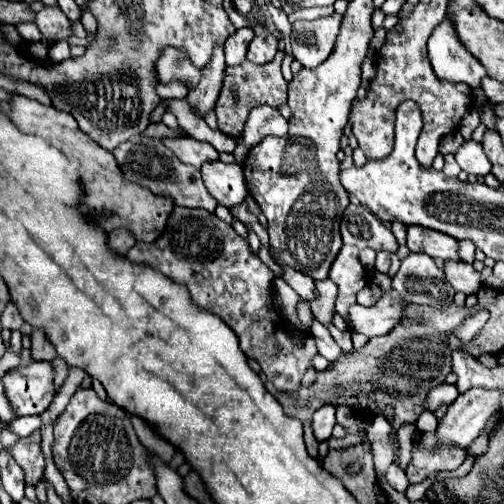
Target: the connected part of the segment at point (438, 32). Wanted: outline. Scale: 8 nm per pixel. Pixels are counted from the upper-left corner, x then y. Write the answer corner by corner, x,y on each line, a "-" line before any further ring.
444,17
444,21
432,31
428,39
428,57
434,73
452,83
466,83
476,89
486,75
480,61
460,45
456,29
452,29
452,21
448,21
448,17

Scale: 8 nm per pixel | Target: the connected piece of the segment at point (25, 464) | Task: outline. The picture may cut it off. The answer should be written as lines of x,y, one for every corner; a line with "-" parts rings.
34,431
30,437
20,439
16,445
10,447
12,457
16,459
16,463
22,467
24,475
26,475
26,483
36,485
42,475
44,475
44,455
40,451
40,431

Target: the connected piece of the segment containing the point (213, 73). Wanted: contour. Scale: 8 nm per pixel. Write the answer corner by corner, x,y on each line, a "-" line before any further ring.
216,45
214,53
212,53
212,61
208,61
208,65
204,65
204,79
200,79
200,85
188,93
188,103
196,109
198,115
204,117
204,113
216,105
218,93
222,89
224,69
226,69
224,49
220,45

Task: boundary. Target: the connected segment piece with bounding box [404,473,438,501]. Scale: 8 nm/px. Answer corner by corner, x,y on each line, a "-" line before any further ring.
434,473
432,477
428,477
428,481
424,483
416,483
416,485
410,485
406,491
404,491
404,495
406,495
406,499
408,501
420,501
422,497
424,497
424,493
430,489
430,485
434,483
438,479
438,473

